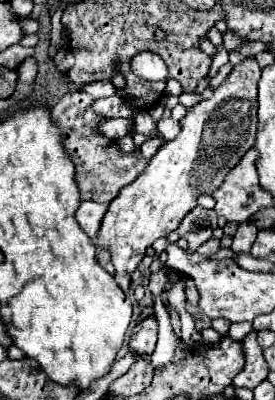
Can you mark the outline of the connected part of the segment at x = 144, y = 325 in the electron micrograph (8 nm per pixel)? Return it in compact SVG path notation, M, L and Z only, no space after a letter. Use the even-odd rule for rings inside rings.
M147 317L139 325L135 325L129 341L129 351L139 357L151 355L155 343L157 343L157 321L155 317Z

